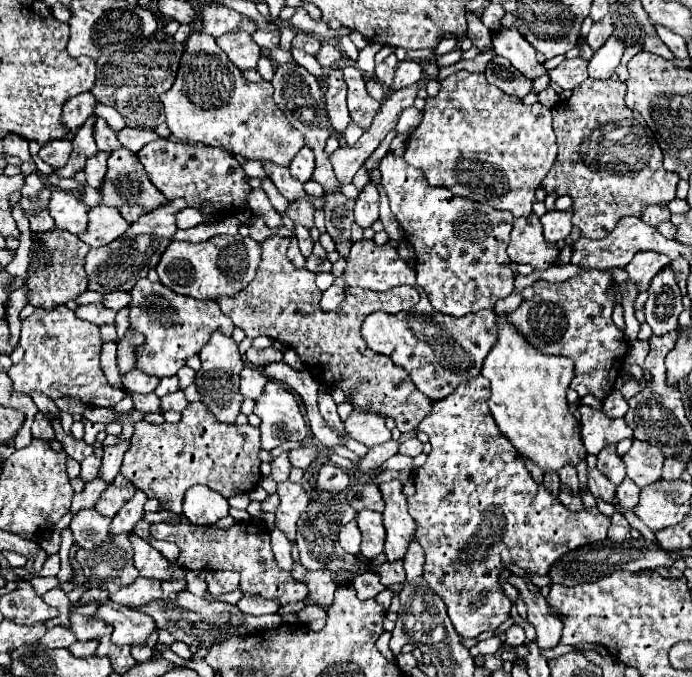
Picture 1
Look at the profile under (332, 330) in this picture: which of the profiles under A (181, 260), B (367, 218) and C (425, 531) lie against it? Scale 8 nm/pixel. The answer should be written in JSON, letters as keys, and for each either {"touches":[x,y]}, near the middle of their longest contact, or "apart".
{"A":{"touches":[250,281]},"B":"apart","C":{"touches":[425,416]}}

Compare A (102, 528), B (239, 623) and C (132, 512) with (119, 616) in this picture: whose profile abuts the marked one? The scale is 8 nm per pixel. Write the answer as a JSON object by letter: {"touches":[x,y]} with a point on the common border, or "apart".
{"A":"apart","B":{"touches":[149,615]},"C":"apart"}

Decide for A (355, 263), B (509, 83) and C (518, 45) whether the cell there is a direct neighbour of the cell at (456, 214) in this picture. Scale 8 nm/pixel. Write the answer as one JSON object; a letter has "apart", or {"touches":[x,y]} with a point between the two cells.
{"A":{"touches":[415,276]},"B":"apart","C":"apart"}

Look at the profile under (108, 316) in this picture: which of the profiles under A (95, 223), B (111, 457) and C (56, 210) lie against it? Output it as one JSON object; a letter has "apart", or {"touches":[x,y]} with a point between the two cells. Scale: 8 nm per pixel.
{"A":"apart","B":"apart","C":"apart"}

